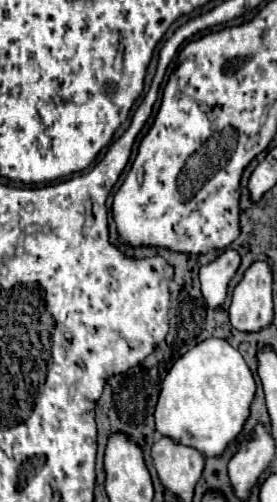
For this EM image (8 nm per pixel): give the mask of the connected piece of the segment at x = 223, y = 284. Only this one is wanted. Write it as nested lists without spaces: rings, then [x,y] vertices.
[[[227,248],[213,262],[201,266],[201,272],[199,272],[201,292],[211,308],[221,306],[221,302],[225,300],[227,284],[231,276],[237,272],[239,262],[241,262],[239,252],[233,248]]]

